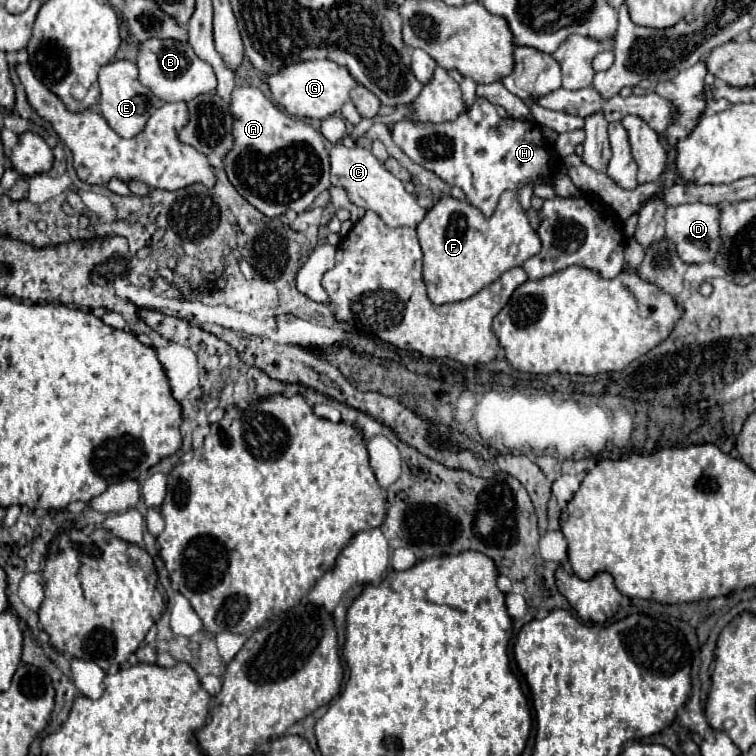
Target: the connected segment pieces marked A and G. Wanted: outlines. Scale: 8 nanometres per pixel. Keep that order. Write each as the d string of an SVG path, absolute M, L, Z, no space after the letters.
M235 87L231 95L233 113L233 147L225 155L225 173L237 193L247 199L255 209L267 217L279 217L289 209L303 213L319 193L331 187L329 181L329 153L323 145L323 135L315 131L309 123L289 117L277 105L273 105L257 87Z
M311 59L299 61L279 69L273 75L261 75L261 79L269 85L273 101L287 109L287 113L307 119L325 119L335 115L345 101L349 101L349 91L357 85L355 79L347 73L347 69L335 65L329 59Z

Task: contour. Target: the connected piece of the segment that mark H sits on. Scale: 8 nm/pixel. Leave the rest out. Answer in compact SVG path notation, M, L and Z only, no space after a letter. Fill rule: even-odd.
M477 99L471 109L461 113L453 121L421 123L411 117L397 121L391 127L393 141L419 165L439 175L451 187L461 187L467 201L491 215L499 201L499 195L507 189L517 191L525 181L549 183L557 171L551 163L549 145L541 135L541 127L533 121L503 119L497 115L495 105L487 99Z

